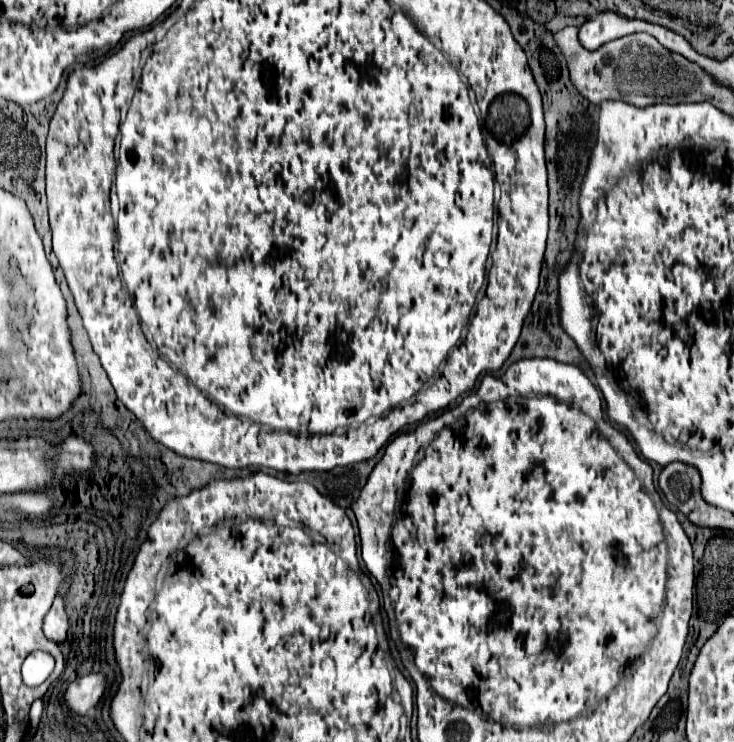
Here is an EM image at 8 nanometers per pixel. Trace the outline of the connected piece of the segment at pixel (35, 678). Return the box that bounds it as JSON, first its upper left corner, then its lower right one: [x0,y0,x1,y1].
[22,652,55,686]

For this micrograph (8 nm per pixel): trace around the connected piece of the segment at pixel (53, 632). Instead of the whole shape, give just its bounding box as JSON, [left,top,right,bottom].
[42,596,68,642]

